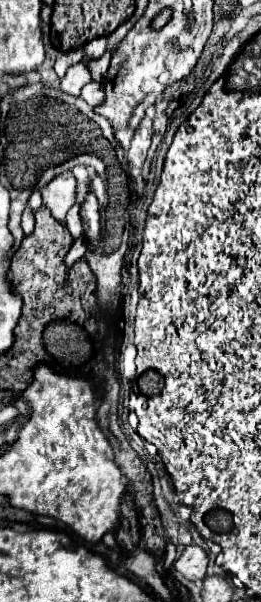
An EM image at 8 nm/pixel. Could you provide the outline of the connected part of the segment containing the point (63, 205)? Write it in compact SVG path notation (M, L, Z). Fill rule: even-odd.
M64 172L56 176L44 190L42 200L44 206L52 212L56 220L66 226L66 212L76 204L76 178L72 172Z

